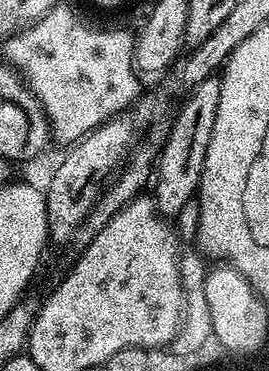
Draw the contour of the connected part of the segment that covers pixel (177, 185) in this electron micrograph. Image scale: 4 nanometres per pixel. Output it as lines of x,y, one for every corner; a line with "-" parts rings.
221,76
206,77
204,83
194,86
189,90
186,102
182,105
182,110
174,117
174,122
169,122
166,141
162,144
156,162
156,176
152,181
152,196
154,205
158,212
167,219
175,219
186,209
186,204
195,200
198,192
198,184
204,171
204,159
208,155
208,143
212,143
212,127
216,123
216,115
220,107
220,83

